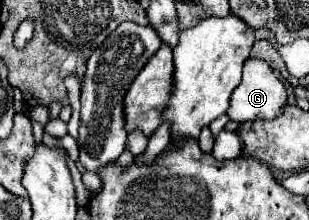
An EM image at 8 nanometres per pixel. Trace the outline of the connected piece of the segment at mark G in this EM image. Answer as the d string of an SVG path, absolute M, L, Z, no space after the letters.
M250 57L244 61L242 81L230 97L230 109L226 115L230 117L230 121L236 121L236 123L254 121L254 119L274 119L280 113L282 105L286 105L286 97L288 93L284 83L274 75L274 71L266 65L266 61Z

